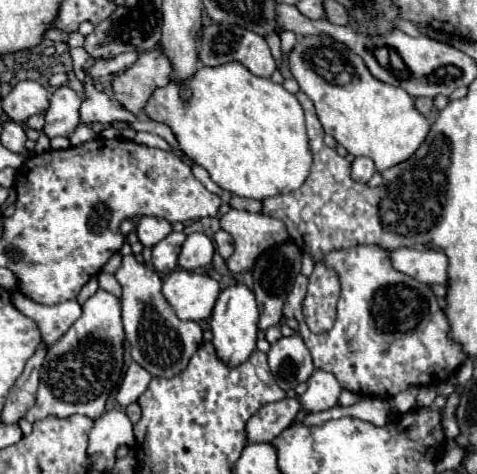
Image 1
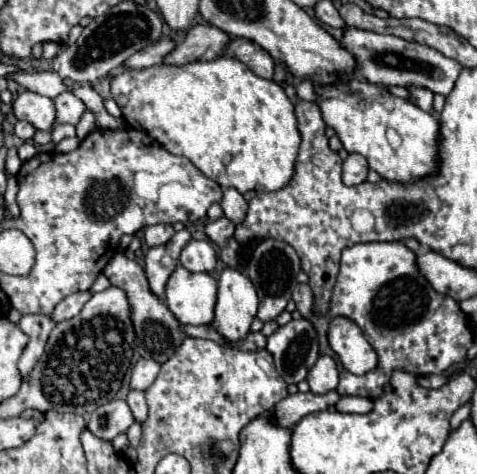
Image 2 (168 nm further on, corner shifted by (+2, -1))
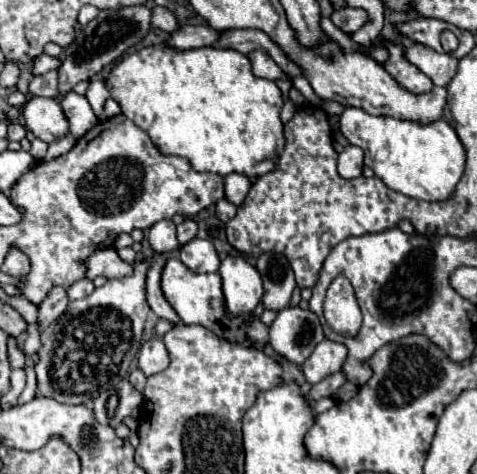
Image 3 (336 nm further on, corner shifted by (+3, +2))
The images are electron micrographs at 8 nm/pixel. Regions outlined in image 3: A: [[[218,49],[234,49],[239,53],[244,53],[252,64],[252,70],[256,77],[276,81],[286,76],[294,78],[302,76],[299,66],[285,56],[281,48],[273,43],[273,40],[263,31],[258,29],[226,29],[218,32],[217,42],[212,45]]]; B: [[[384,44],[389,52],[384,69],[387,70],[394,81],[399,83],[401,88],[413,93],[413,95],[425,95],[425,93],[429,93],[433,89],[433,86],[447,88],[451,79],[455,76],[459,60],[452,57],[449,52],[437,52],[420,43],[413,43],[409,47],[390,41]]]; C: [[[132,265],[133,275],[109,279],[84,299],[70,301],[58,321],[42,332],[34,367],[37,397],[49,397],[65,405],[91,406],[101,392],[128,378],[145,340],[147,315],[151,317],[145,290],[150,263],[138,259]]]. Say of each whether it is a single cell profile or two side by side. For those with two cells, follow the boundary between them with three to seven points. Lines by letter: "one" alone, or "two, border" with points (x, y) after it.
A: two, border (247, 55), (254, 49), (262, 50), (270, 56), (285, 76)
B: two, border (404, 47), (402, 54), (434, 85)
C: one

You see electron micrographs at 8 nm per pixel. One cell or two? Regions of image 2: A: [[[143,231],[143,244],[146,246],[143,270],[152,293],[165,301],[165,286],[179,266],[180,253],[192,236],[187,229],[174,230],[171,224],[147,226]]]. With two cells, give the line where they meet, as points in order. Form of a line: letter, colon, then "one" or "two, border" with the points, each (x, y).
A: two, border (176, 231), (165, 243), (146, 248)

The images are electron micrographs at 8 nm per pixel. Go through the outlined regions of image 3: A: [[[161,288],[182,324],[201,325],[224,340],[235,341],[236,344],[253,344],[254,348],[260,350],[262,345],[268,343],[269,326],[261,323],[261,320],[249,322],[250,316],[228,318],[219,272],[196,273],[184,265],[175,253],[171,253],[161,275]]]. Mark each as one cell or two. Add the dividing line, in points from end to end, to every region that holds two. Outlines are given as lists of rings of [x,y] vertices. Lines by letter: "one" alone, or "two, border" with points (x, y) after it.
A: one

